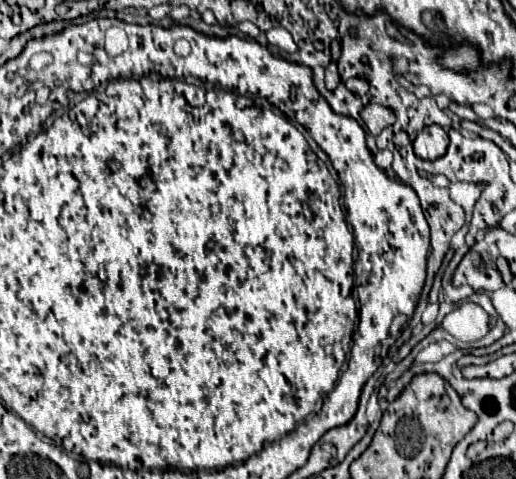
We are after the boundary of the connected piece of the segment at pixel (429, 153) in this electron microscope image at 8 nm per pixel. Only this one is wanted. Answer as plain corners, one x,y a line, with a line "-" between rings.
438,124
426,126
414,140
414,154
424,160
436,160
444,156
446,148
448,148
448,134

